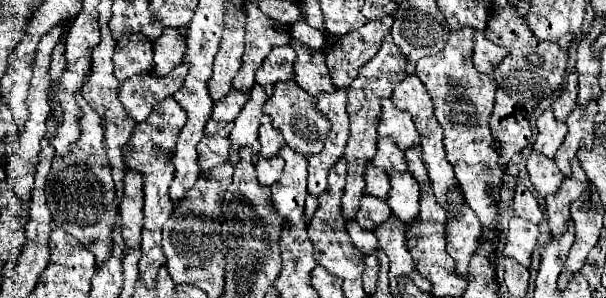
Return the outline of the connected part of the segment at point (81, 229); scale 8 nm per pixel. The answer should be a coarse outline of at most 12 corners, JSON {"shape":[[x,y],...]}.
{"shape":[[81,96],[81,136],[53,158],[53,226],[97,264],[113,250],[117,190],[101,120]]}

